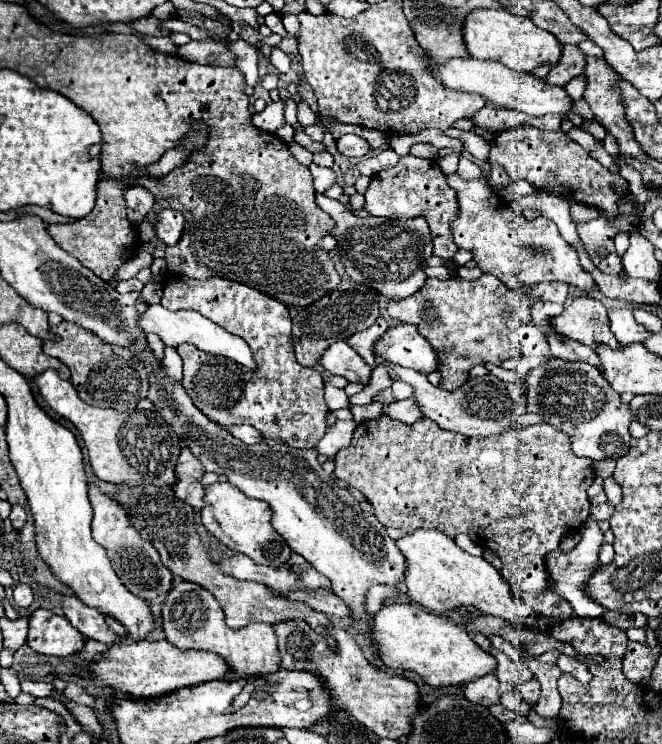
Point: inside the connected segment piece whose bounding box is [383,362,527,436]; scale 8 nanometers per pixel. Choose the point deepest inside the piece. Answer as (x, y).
(485, 406)

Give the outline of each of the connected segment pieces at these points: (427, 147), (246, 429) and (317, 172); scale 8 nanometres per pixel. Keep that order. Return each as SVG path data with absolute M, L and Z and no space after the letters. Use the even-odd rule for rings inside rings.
M416 143L411 146L410 153L419 158L436 160L438 158L438 149L428 143Z
M251 425L224 426L224 428L247 445L261 444L264 442L261 433Z
M313 162L308 167L313 176L314 188L317 193L325 192L327 188L336 183L336 176L332 169L317 166Z

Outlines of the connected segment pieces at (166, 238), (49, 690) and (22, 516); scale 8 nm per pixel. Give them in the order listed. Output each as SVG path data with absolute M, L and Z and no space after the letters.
M161 210L157 212L155 218L155 234L159 234L159 238L167 244L167 246L175 246L181 238L183 232L183 214L179 210Z
M25 680L23 682L23 692L35 696L35 698L53 698L57 694L55 686L53 684L47 684L47 682L31 682L31 680Z
M15 504L15 506L13 506L13 510L11 510L9 520L11 520L11 524L13 524L13 528L15 528L15 530L21 530L21 528L23 528L23 524L25 524L25 520L27 520L27 512L25 512L25 508L23 508L23 506L19 506L19 504Z

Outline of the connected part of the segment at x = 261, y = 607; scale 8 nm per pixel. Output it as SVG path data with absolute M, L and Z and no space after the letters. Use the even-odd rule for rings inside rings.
M119 486L119 494L113 496L115 502L119 502L127 514L131 516L133 526L141 532L143 538L147 538L159 552L161 562L181 580L189 580L199 584L201 588L209 590L215 600L221 604L225 612L225 622L229 628L241 630L243 626L249 626L251 622L265 622L265 624L281 624L289 620L305 620L315 632L323 634L327 638L327 644L337 650L337 642L329 636L329 618L321 612L315 612L303 602L291 602L285 598L279 598L271 594L271 590L265 584L257 582L243 582L235 580L231 576L225 576L219 572L219 566L207 558L205 546L199 540L199 534L193 524L193 508L187 502L181 502L175 498L171 488L157 488L157 486Z

